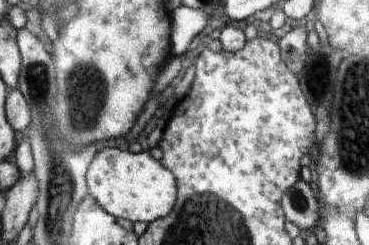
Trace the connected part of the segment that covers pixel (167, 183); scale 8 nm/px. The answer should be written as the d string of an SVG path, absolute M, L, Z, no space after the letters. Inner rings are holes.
M106 147L95 155L85 177L89 195L103 211L133 223L143 221L150 224L157 219L163 219L171 213L177 201L175 176L149 152L131 153L129 150Z

